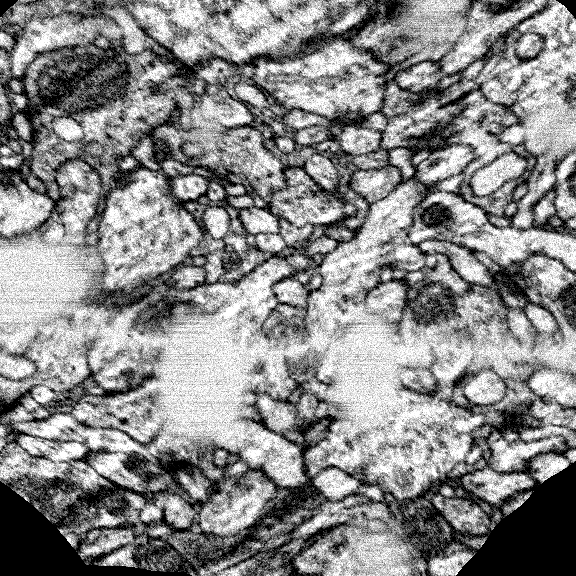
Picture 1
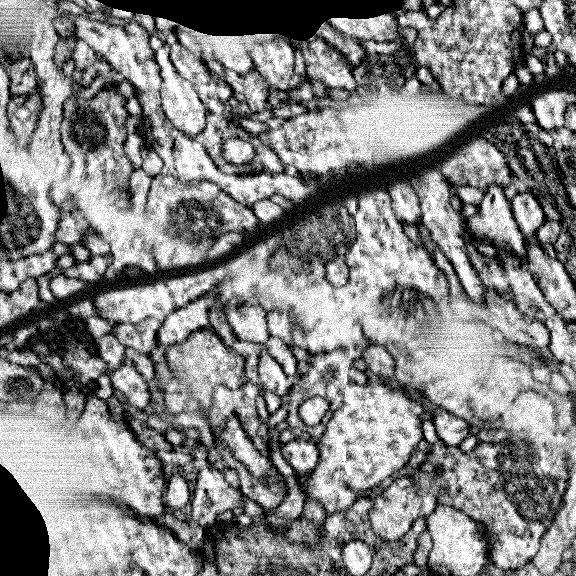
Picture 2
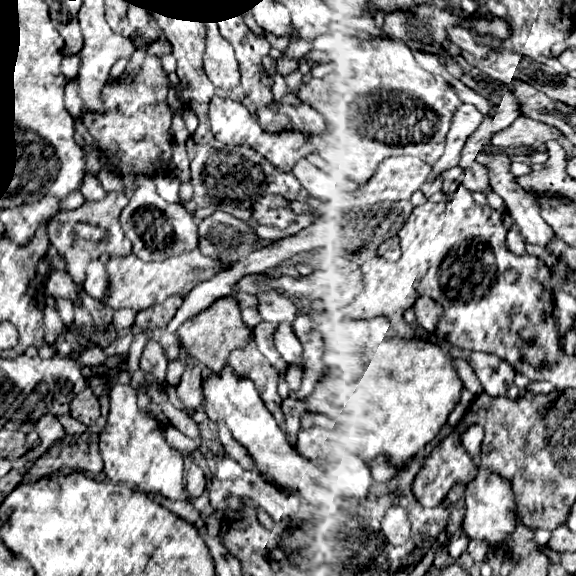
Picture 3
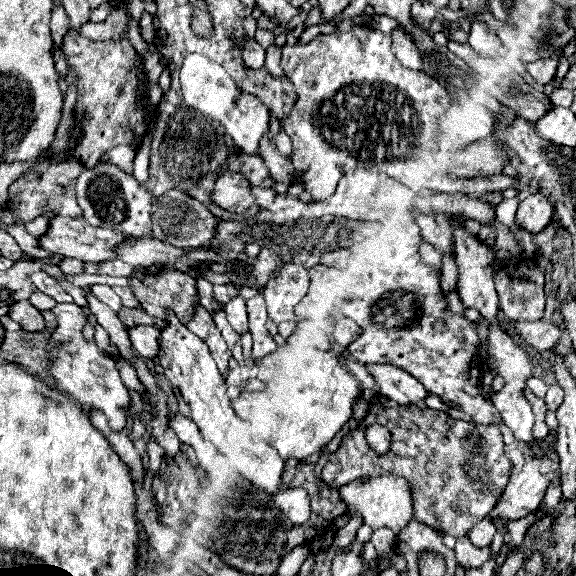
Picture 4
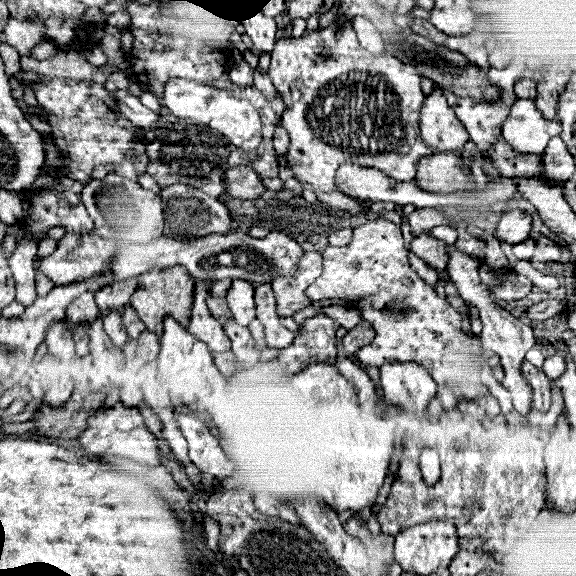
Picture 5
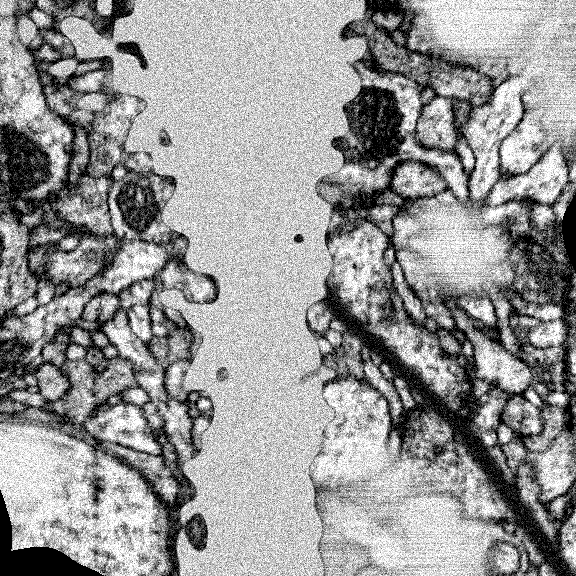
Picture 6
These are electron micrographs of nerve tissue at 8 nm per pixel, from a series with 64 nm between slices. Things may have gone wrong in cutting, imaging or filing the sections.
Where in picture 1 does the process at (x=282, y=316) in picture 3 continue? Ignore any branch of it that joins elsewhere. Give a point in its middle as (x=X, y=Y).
(x=322, y=245)

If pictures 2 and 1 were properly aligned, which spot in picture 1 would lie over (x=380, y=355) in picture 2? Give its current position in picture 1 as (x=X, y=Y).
(x=187, y=284)

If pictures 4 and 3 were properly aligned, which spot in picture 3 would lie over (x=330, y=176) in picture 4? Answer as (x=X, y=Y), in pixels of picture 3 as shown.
(x=366, y=168)

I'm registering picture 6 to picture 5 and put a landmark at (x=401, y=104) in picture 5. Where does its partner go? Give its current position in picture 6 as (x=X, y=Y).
(x=396, y=118)

